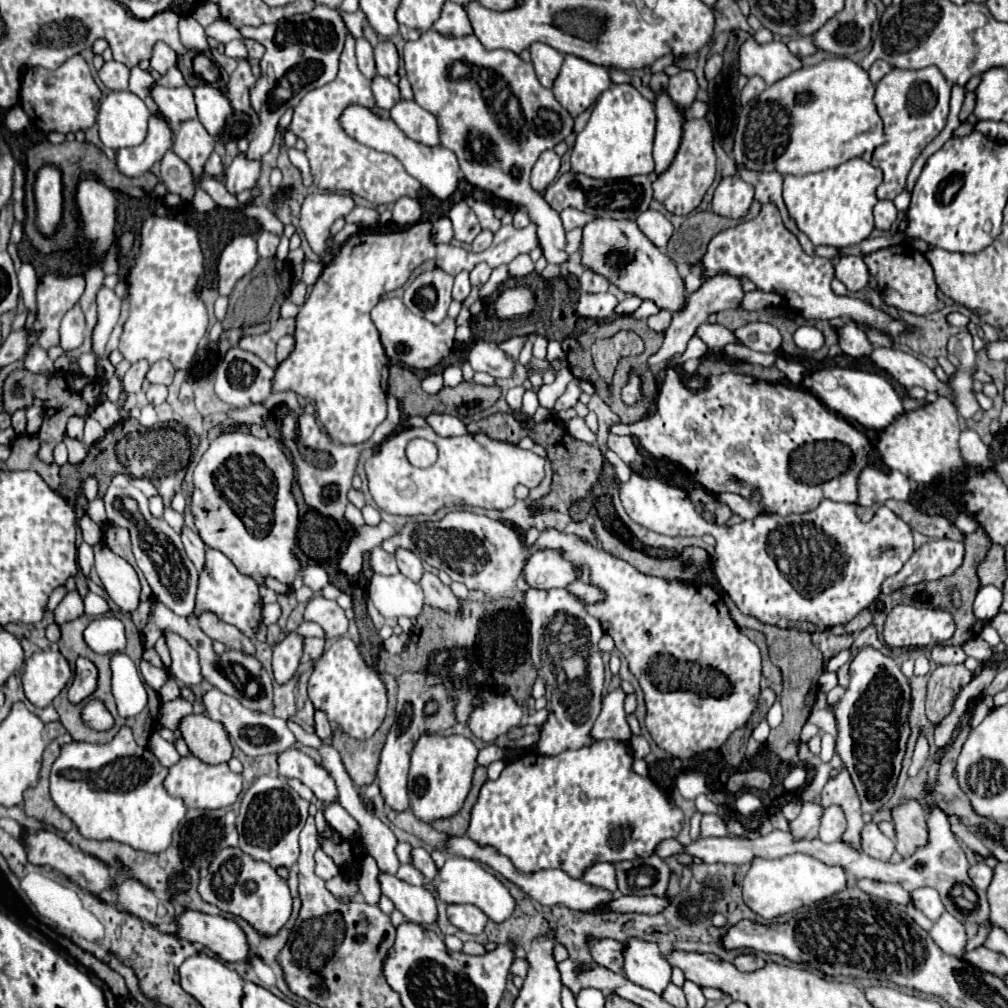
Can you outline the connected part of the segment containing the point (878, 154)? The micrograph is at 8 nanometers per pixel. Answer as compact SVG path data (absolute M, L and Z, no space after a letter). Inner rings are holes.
M936 66L906 70L892 68L878 84L874 94L874 104L884 122L886 144L878 146L872 154L872 166L882 168L884 180L878 186L880 200L894 200L906 186L908 172L920 152L942 132L948 118L950 84Z

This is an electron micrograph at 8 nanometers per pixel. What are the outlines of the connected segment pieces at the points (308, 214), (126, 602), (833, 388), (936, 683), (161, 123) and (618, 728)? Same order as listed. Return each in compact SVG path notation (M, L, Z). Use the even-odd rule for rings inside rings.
M324 192L324 194L310 194L306 196L302 210L300 210L300 228L306 236L306 240L310 242L312 250L316 254L320 254L322 262L326 264L334 250L330 254L324 254L326 250L326 240L330 236L330 226L334 224L334 220L350 214L350 210L354 208L354 200L350 194L336 194L336 192Z
M102 542L94 546L94 556L96 556L96 572L108 596L124 612L134 612L140 604L140 582L134 568L120 556L116 556Z
M824 368L806 376L802 384L812 394L816 394L830 410L838 412L846 420L860 422L864 428L882 430L888 424L892 424L892 420L896 420L900 412L904 412L898 392L880 373L862 372L862 370L852 368Z
M964 664L956 666L938 666L928 682L928 696L926 696L926 716L930 722L938 724L952 708L954 696L974 678Z
M152 114L148 122L148 136L146 140L136 148L122 148L118 150L118 170L124 176L142 176L148 172L156 162L162 160L162 156L172 148L172 130L170 124L164 120L164 116Z
M616 688L606 694L602 702L602 712L592 726L594 740L612 738L618 742L626 742L632 736L624 714L624 700L626 700L626 692L622 688Z

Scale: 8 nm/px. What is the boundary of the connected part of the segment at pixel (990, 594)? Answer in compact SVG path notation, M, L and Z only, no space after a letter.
M982 586L974 600L974 614L976 618L988 622L1000 612L1000 606L1002 606L1002 592L996 586Z

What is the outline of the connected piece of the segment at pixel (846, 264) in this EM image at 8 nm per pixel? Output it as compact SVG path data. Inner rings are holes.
M844 256L840 258L836 264L834 264L834 272L836 272L836 278L852 292L856 290L862 290L868 280L870 280L870 272L868 272L868 266L862 258L858 256Z

